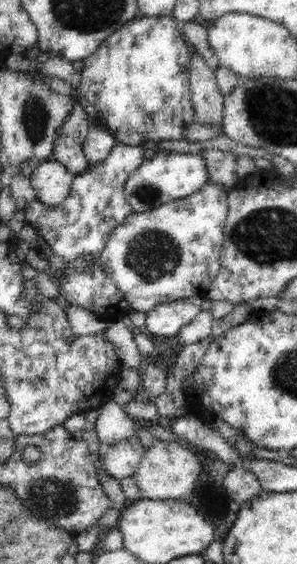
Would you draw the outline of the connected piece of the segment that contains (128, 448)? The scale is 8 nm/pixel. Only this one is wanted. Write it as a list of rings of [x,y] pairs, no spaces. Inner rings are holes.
[[[139,437],[106,446],[102,450],[105,471],[115,479],[132,477],[139,468],[145,453],[146,450]]]

